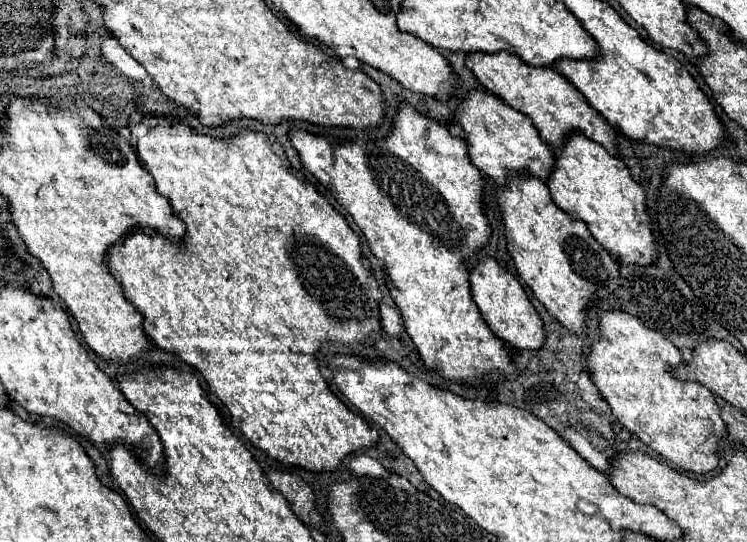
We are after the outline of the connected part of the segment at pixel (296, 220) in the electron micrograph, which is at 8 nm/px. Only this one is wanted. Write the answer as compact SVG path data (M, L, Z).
M143 116L139 122L131 122L129 130L131 130L131 146L135 148L141 166L155 178L157 192L169 198L173 214L185 224L185 236L173 240L165 238L163 234L157 234L157 230L153 228L135 228L129 236L123 238L123 242L109 246L105 254L107 270L113 274L115 280L119 280L125 298L141 312L145 334L159 348L175 352L177 356L181 356L181 360L195 366L207 380L211 392L215 392L217 398L231 412L233 426L239 428L253 446L265 450L271 458L285 464L297 464L307 470L329 472L335 470L347 454L371 448L379 438L377 430L371 428L359 414L347 414L345 404L329 390L325 378L319 372L319 366L305 366L299 364L299 358L295 358L299 354L317 354L321 344L327 340L343 344L357 344L357 342L371 344L371 340L381 338L379 306L365 292L369 270L365 270L361 264L363 256L361 242L359 236L349 228L347 220L329 204L329 200L323 194L317 192L317 188L311 182L307 182L307 178L299 170L291 168L283 148L277 144L273 134L263 134L247 128L227 138L215 138L199 134L193 128L181 122L173 122L167 116Z

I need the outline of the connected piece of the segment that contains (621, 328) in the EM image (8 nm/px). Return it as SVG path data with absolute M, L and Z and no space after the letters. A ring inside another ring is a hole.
M623 310L601 312L599 326L601 338L587 352L587 370L613 416L675 466L695 474L715 470L717 444L727 434L725 422L711 390L697 382L681 382L669 374L669 366L683 362L677 346Z

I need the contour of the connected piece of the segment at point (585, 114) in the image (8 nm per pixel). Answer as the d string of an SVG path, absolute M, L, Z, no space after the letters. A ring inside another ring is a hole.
M469 52L465 66L477 76L477 80L489 92L503 98L511 108L529 116L533 126L539 130L541 138L547 144L561 146L565 134L569 134L571 130L581 130L587 138L597 140L611 154L617 154L613 128L589 106L585 96L577 88L573 88L573 84L565 76L555 72L553 68L529 66L519 56L515 56L511 52L495 52L495 54Z

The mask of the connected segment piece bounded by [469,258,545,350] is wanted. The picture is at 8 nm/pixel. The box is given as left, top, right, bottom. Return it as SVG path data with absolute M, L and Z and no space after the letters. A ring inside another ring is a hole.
M495 258L479 260L469 274L469 282L471 282L473 300L479 306L483 320L489 324L489 328L497 338L505 340L507 344L519 350L525 350L525 348L537 350L543 346L545 342L543 320L539 318L533 304L529 302L523 286L505 268L501 268Z

